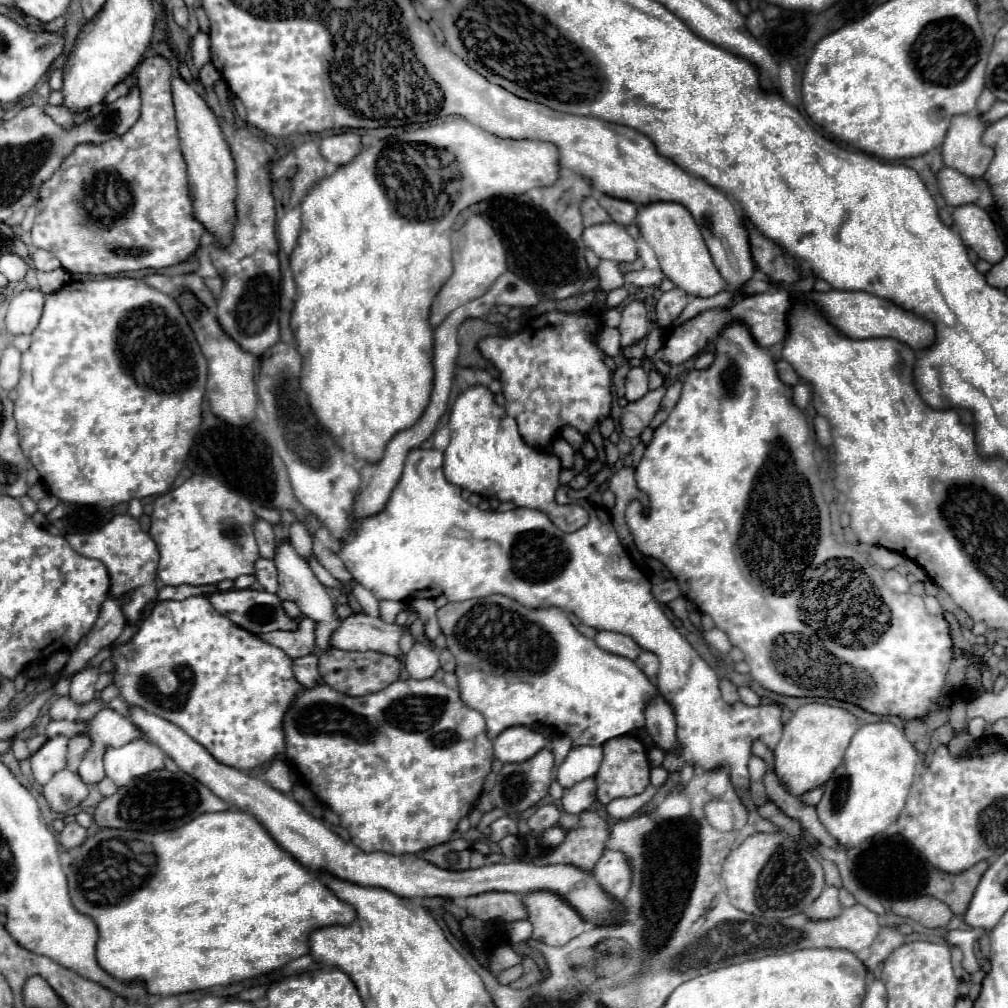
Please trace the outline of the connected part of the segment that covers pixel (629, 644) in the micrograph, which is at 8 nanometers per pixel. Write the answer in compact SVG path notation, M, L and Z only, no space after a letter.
M597 632L595 642L601 650L617 654L617 656L625 656L629 660L635 660L641 652L641 648L637 646L637 642L625 634L619 632Z

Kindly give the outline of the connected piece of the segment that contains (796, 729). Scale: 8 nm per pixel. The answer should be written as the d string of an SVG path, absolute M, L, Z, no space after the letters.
M827 704L801 706L783 728L779 744L773 748L775 774L779 782L793 794L801 796L825 784L833 770L841 764L851 736L857 732L859 722L843 708L829 708Z

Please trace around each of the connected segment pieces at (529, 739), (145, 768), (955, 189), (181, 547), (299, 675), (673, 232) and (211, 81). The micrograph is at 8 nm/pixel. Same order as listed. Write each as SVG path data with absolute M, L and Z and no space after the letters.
M529 726L505 728L493 740L495 758L501 762L527 760L527 756L535 756L535 752L539 752L539 748L545 748L545 744L547 744L547 738Z
M137 738L119 748L107 748L103 764L107 778L111 778L121 788L137 776L161 770L165 766L165 754L145 738Z
M941 168L937 182L945 202L951 206L979 204L985 210L993 206L991 188L983 178L969 178L953 168Z
M193 474L179 488L157 496L149 536L161 554L157 570L161 582L165 586L207 586L227 578L235 580L241 574L255 574L253 566L259 558L253 536L255 520L257 514L247 498L207 474Z
M309 654L303 658L297 658L293 662L293 672L295 678L305 686L305 688L315 688L319 684L319 672L317 672L317 654Z
M647 204L647 208L639 208L637 226L641 238L655 250L659 266L663 274L683 292L709 298L717 292L725 290L727 284L719 270L715 268L707 246L703 244L703 236L693 220L693 216L681 204Z
M209 62L209 64L205 64L201 70L199 70L199 76L197 76L197 82L201 84L201 86L205 86L205 88L213 88L215 86L215 82L219 80L221 76L219 76L219 72L215 70L215 66Z

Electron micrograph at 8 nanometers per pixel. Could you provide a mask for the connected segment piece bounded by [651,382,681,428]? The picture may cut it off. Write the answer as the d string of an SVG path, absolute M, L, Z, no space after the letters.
M673 382L673 384L667 388L665 396L663 396L661 410L657 412L655 420L651 422L651 428L659 428L659 426L661 426L661 424L667 420L667 416L669 416L669 414L671 414L671 410L675 408L675 404L677 404L679 396L681 396L681 382Z

